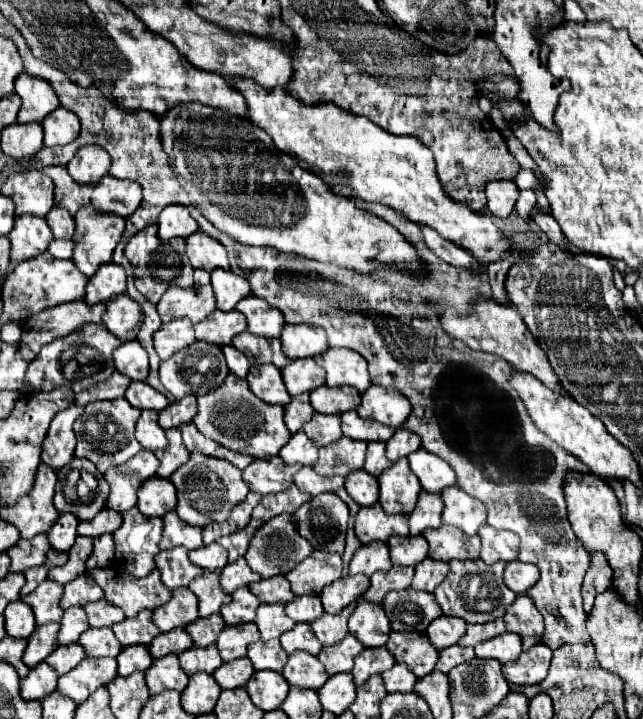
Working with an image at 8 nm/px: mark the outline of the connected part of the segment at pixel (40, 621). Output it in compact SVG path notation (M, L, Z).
M43 581L31 595L21 597L27 605L31 605L37 625L45 625L51 621L61 621L63 609L59 605L59 599L63 595L63 585L55 581Z

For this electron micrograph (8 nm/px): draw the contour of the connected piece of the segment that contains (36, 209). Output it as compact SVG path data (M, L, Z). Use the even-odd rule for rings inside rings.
M39 169L13 173L1 187L1 193L15 201L17 215L45 217L55 207L55 185Z

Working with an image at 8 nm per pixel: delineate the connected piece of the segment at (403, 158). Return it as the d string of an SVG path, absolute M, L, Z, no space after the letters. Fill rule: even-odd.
M227 77L239 93L243 93L243 99L247 101L247 115L249 121L263 129L275 143L275 147L281 153L287 153L293 157L303 169L319 175L335 193L341 193L345 197L361 197L365 201L377 201L383 205L391 205L393 209L401 211L409 221L433 227L437 233L441 233L445 239L453 241L455 245L471 251L479 261L491 263L505 259L509 255L511 245L501 239L497 233L495 223L491 217L475 213L467 209L461 203L455 203L451 197L445 195L441 189L441 183L435 175L435 159L433 153L411 135L391 135L383 129L379 129L375 123L371 123L367 117L359 117L347 109L339 109L331 103L319 103L319 105L307 105L299 99L287 97L283 89L263 89L261 85L255 85L255 81L243 81L243 77Z

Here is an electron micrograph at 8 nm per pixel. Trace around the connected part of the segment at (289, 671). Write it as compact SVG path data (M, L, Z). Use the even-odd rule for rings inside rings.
M293 653L289 655L289 661L285 663L281 675L287 679L289 685L293 687L301 687L301 689L319 689L321 685L325 685L325 681L329 679L329 675L325 673L323 665L319 663L319 659L315 655L309 653Z

